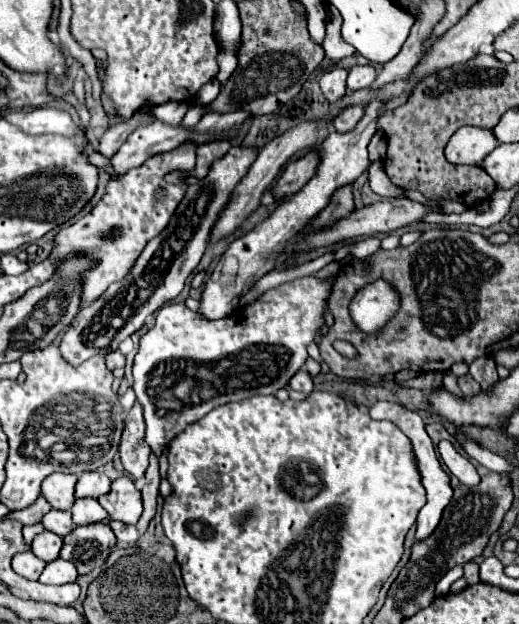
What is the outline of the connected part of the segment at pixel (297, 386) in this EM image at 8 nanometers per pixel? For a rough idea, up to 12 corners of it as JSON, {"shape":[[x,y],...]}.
{"shape":[[306,370],[292,376],[290,388],[310,394],[314,384]]}

